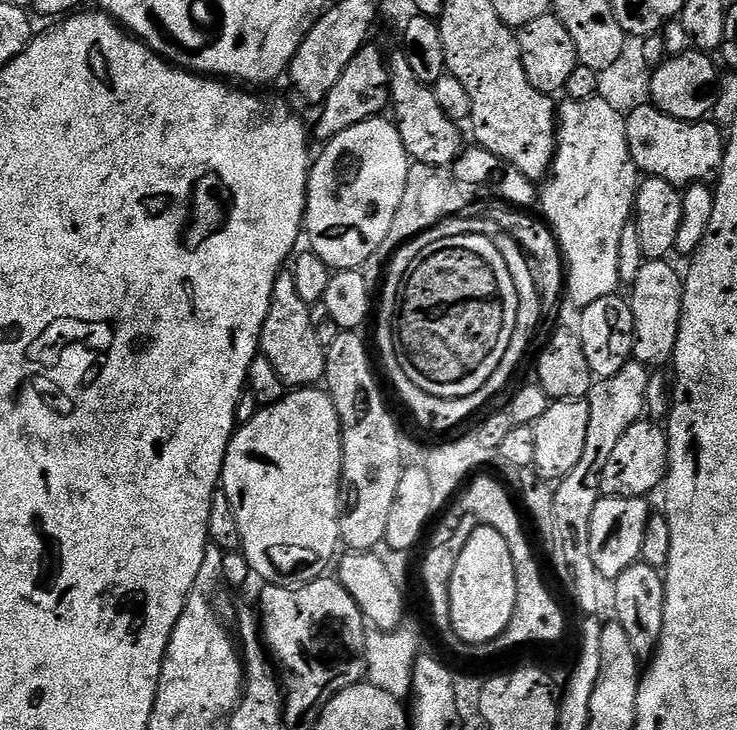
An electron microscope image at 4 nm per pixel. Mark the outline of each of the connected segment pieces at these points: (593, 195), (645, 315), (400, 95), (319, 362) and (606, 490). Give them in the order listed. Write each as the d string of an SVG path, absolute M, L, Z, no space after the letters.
M593 98L590 100L568 100L561 103L558 108L558 137L556 139L556 155L552 162L550 175L547 177L546 185L538 196L538 208L541 208L543 219L547 221L553 232L556 234L556 240L560 244L562 259L566 265L566 296L573 300L575 305L584 309L590 306L590 302L598 302L598 298L606 298L613 295L621 287L620 271L618 270L618 250L622 246L622 232L633 219L636 206L636 189L639 188L642 176L632 161L630 146L626 138L626 119L618 110L614 110L602 99Z
M667 259L645 262L640 267L638 278L630 285L630 303L636 331L632 355L635 363L649 370L660 368L675 357L680 317L684 314L684 281L681 273L676 273L668 263Z
M400 50L390 56L388 94L390 112L393 112L391 115L409 157L419 164L433 165L435 168L451 167L464 149L461 127L445 114L442 106L438 106L435 91L429 85L418 82L414 70L410 70L410 62Z
M290 272L277 276L274 291L271 295L270 310L267 311L266 322L260 335L261 353L282 378L285 387L313 387L321 383L325 374L326 349L317 337L316 327L310 321L310 307L299 297L295 289L294 278Z
M641 418L622 434L618 446L606 461L606 470L602 470L601 497L641 498L651 497L651 492L663 485L668 474L668 433L649 418Z

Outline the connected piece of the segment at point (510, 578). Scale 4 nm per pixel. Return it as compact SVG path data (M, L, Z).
M482 524L473 529L460 544L458 562L450 578L452 632L468 646L498 638L516 615L516 575L510 546L490 526Z

